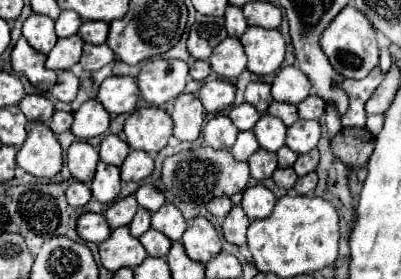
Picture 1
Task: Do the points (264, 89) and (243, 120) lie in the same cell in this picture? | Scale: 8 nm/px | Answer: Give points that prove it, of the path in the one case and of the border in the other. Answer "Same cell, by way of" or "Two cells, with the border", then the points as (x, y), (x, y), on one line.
Two cells, with the border (246, 101), (249, 104), (251, 104), (251, 106), (254, 106), (262, 115)

